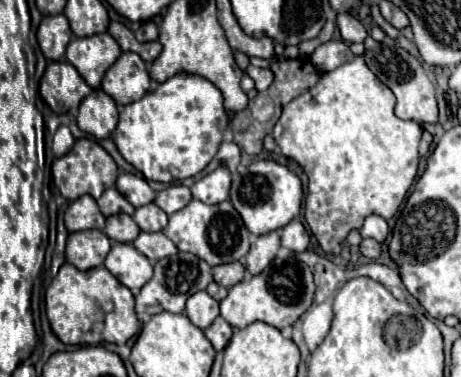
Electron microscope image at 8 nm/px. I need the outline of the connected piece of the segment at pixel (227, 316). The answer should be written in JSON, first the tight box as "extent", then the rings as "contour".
{"extent":[220,256,316,330],"contour":[[[290,256],[286,260],[276,258],[260,274],[234,284],[228,290],[228,296],[220,302],[220,312],[224,320],[228,320],[228,324],[234,328],[246,328],[248,324],[262,320],[282,330],[286,326],[292,326],[296,318],[300,318],[310,308],[314,298],[314,288],[316,286],[312,270],[304,262],[300,262],[296,256]]]}

